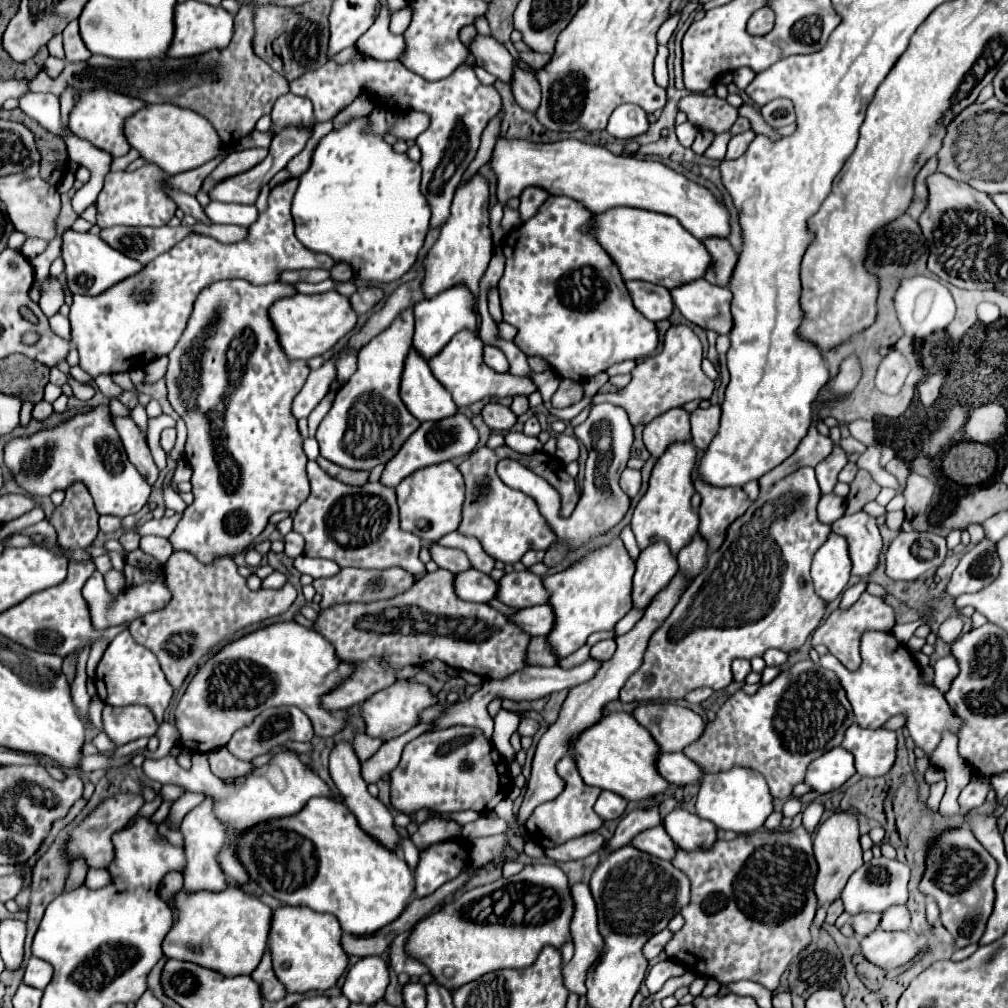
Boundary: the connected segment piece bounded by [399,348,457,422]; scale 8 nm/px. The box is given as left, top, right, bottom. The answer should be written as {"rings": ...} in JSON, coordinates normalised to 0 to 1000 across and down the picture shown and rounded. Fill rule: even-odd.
{"rings":[[[410,345],[406,347],[400,363],[396,393],[404,407],[416,417],[438,417],[453,409],[451,399],[436,377],[428,371],[424,357]]]}

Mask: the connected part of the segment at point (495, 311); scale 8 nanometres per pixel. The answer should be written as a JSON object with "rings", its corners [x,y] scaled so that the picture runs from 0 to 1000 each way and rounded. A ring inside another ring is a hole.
{"rings":[[[487,288],[485,290],[485,310],[487,310],[487,313],[489,313],[489,317],[491,319],[497,319],[497,302],[495,302],[495,292],[493,292],[493,288]]]}

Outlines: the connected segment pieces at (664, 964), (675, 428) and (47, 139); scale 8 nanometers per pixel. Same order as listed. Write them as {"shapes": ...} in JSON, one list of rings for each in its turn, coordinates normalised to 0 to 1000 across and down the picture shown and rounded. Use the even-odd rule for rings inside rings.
{"shapes":[[[[659,952],[645,961],[640,976],[645,986],[649,986],[657,980],[662,971],[676,968],[680,964],[681,960],[677,956],[672,956],[668,952]]],[[[668,405],[664,409],[648,415],[638,427],[640,444],[650,454],[654,454],[666,438],[682,437],[684,433],[686,433],[684,409],[678,405]]],[[[25,115],[25,125],[35,133],[39,151],[43,155],[43,179],[53,185],[61,183],[61,179],[66,173],[66,163],[68,163],[64,141],[57,133],[45,129],[43,125],[39,125],[35,119],[27,115]]]]}

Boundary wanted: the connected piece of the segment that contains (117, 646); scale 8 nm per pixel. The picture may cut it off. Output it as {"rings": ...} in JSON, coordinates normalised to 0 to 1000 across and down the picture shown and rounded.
{"rings":[[[128,625],[118,627],[114,631],[114,635],[108,639],[108,643],[104,645],[104,649],[94,665],[94,683],[96,683],[98,692],[104,698],[116,700],[116,702],[140,698],[140,700],[146,700],[158,716],[162,716],[162,706],[168,700],[170,690],[172,690],[172,683],[164,675],[164,669],[154,653],[154,649],[144,645],[142,641],[138,641],[132,635],[132,631],[128,629]]]}

